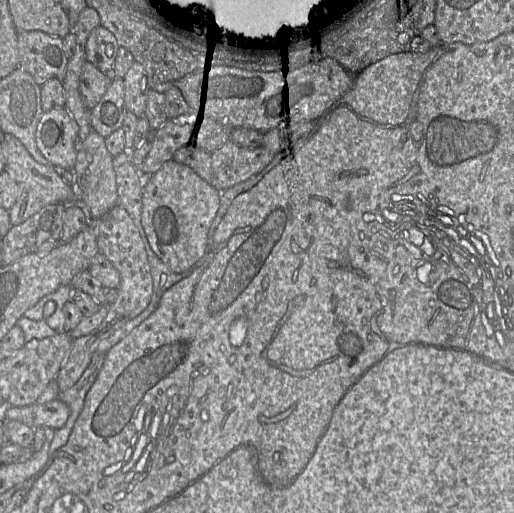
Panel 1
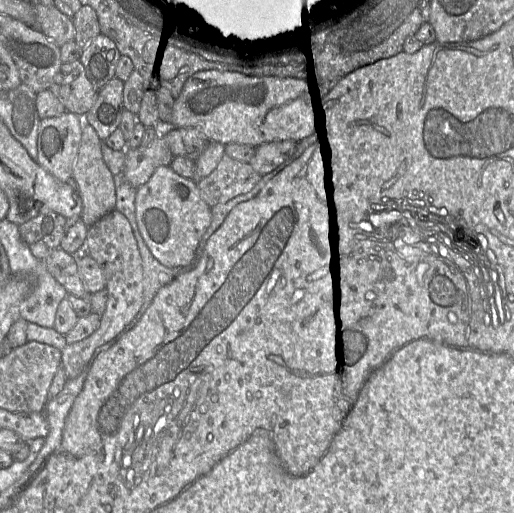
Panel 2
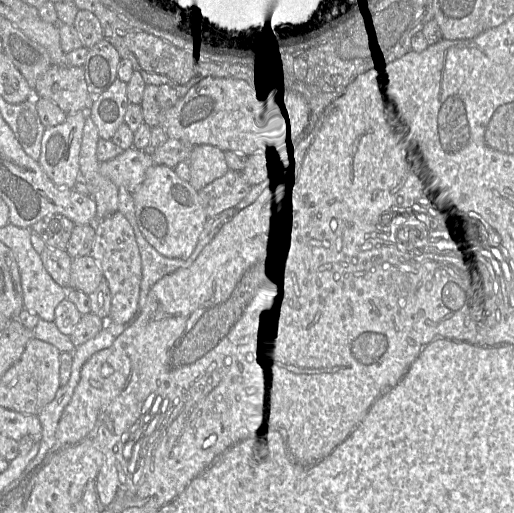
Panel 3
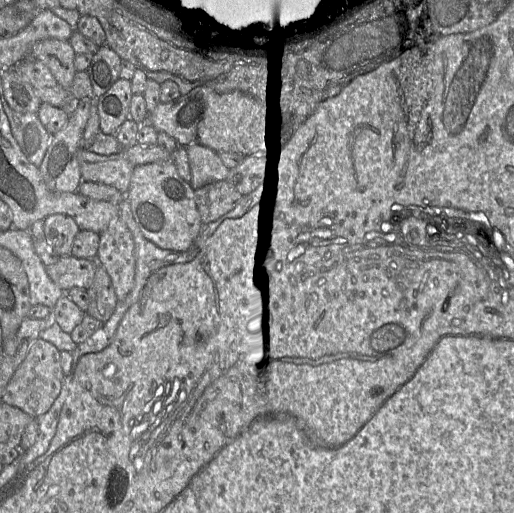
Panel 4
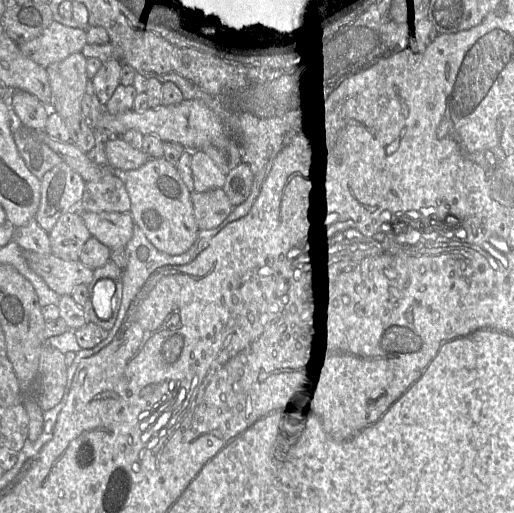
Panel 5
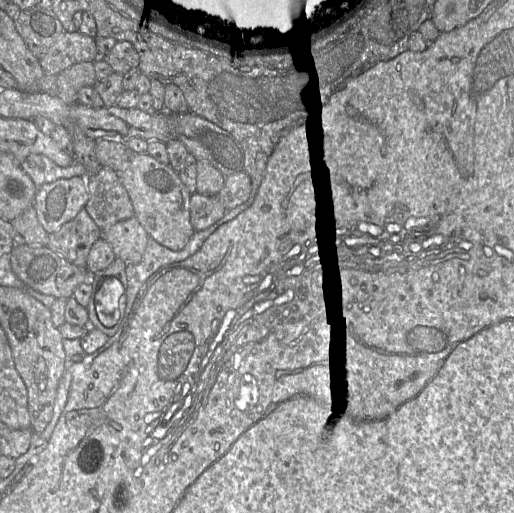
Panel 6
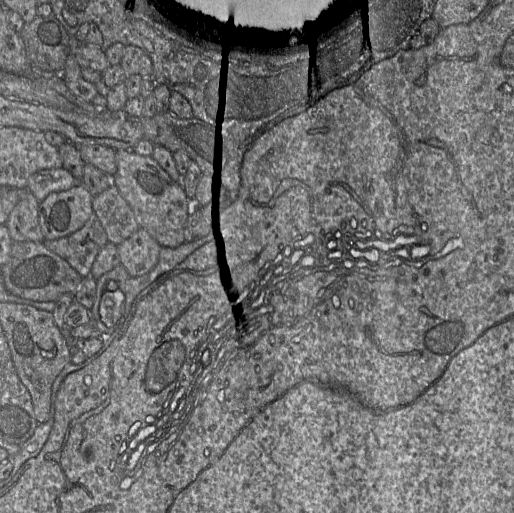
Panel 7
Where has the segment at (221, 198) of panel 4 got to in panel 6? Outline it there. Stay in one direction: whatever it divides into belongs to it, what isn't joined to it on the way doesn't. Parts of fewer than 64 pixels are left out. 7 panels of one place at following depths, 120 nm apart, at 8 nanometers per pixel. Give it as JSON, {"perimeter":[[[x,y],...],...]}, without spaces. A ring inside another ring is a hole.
{"perimeter":[[[191,195],[190,221],[195,231],[202,231],[219,221],[227,212],[216,196]]]}

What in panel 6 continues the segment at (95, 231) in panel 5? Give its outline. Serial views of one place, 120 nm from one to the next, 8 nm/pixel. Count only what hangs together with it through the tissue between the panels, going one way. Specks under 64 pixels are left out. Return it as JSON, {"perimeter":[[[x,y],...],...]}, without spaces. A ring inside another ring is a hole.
{"perimeter":[[[135,216],[101,230],[102,239],[110,244],[116,257],[126,265],[142,260],[149,235]]]}

